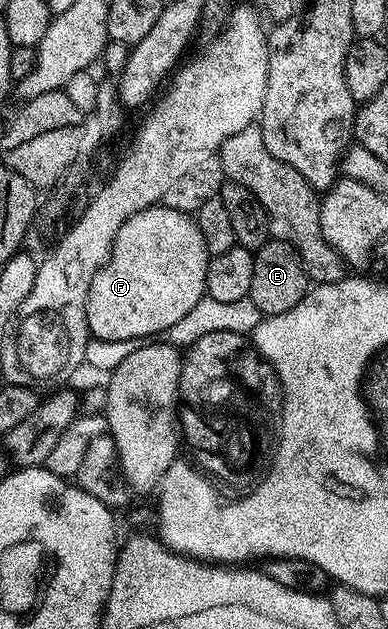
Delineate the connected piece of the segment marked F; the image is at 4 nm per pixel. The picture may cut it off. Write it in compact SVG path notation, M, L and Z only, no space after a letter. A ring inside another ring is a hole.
M162 204L137 212L117 232L111 259L93 276L87 301L91 338L107 341L159 336L188 315L207 289L209 255L194 217Z

